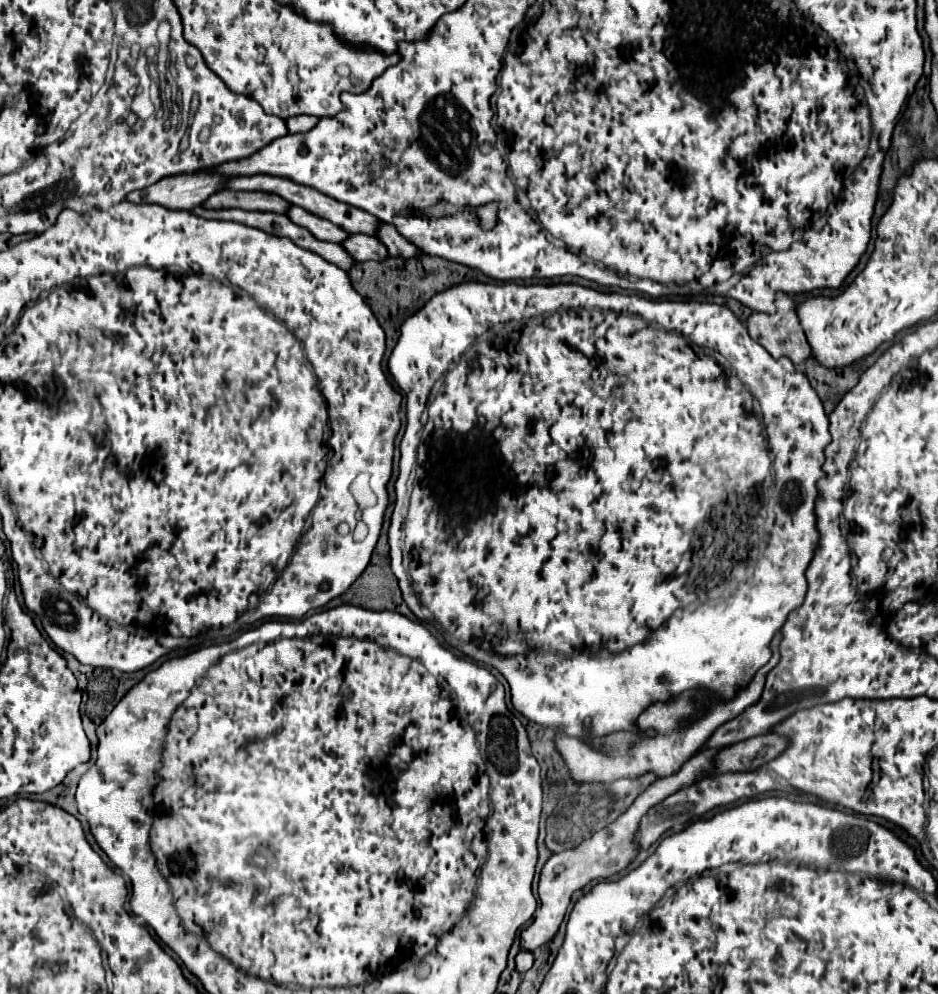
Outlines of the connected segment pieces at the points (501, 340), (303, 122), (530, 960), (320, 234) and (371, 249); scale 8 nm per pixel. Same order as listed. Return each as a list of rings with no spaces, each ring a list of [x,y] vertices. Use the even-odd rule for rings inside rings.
[[[464,282],[464,286],[456,286],[456,290],[446,290],[446,292],[444,292],[444,294],[436,294],[436,296],[434,296],[434,298],[432,298],[432,300],[428,300],[428,302],[426,302],[426,306],[424,306],[424,308],[422,308],[422,310],[418,310],[418,312],[416,312],[416,314],[414,314],[414,316],[410,316],[410,318],[408,318],[408,320],[406,320],[406,324],[404,324],[404,326],[402,326],[402,334],[400,334],[400,338],[398,338],[398,344],[396,344],[396,348],[394,348],[394,352],[392,352],[392,356],[390,356],[390,360],[388,360],[388,370],[390,370],[390,374],[392,374],[392,378],[394,378],[394,380],[396,380],[396,384],[398,384],[398,386],[400,386],[400,390],[402,390],[402,394],[404,394],[404,396],[406,396],[406,410],[408,410],[408,426],[406,426],[406,434],[404,434],[404,438],[402,438],[402,444],[400,444],[400,453],[401,453],[401,457],[400,457],[400,462],[399,462],[399,475],[398,475],[398,477],[397,477],[397,480],[396,480],[396,482],[395,482],[395,493],[396,493],[396,501],[395,501],[395,507],[394,507],[394,510],[393,510],[393,513],[392,513],[392,517],[391,517],[391,524],[390,524],[390,527],[389,527],[389,530],[388,530],[388,544],[389,544],[389,548],[390,548],[390,550],[389,550],[389,556],[390,556],[390,566],[391,566],[391,568],[392,568],[392,570],[394,570],[394,574],[396,574],[396,578],[397,578],[397,579],[398,579],[398,578],[406,578],[406,580],[410,580],[410,578],[412,578],[412,582],[414,582],[414,590],[416,590],[416,592],[418,592],[418,596],[420,596],[420,600],[422,600],[422,604],[424,604],[424,606],[426,606],[426,608],[428,608],[428,610],[430,610],[430,612],[432,612],[432,614],[434,614],[434,618],[436,618],[436,620],[438,620],[438,622],[440,622],[440,624],[442,624],[442,628],[444,628],[444,630],[446,630],[446,632],[448,632],[448,634],[450,634],[450,636],[454,636],[454,638],[460,638],[460,640],[462,640],[462,642],[470,642],[470,644],[474,644],[474,646],[478,646],[478,648],[480,648],[480,650],[482,650],[482,652],[484,652],[484,650],[486,650],[486,652],[484,652],[484,656],[482,656],[482,658],[484,658],[484,662],[486,662],[486,664],[492,664],[492,666],[494,666],[494,668],[496,668],[496,670],[498,670],[498,672],[500,672],[500,674],[502,674],[502,676],[504,676],[504,678],[506,678],[506,680],[508,680],[508,684],[510,684],[510,688],[512,688],[512,704],[514,704],[514,708],[516,708],[516,710],[518,710],[518,712],[520,712],[520,714],[524,714],[524,716],[526,716],[526,718],[528,718],[528,720],[532,720],[532,722],[536,722],[536,724],[540,724],[540,726],[548,726],[548,728],[552,728],[552,730],[558,730],[558,728],[564,728],[564,732],[566,732],[566,734],[568,734],[568,736],[576,736],[576,738],[588,738],[588,736],[600,736],[600,734],[610,734],[610,732],[616,732],[616,730],[636,730],[636,726],[634,726],[634,722],[636,722],[636,718],[638,718],[638,716],[640,716],[640,712],[642,712],[642,710],[646,710],[646,708],[648,708],[648,706],[650,706],[650,704],[652,704],[652,702],[658,702],[658,700],[660,700],[660,702],[666,702],[666,698],[672,698],[672,696],[676,696],[676,694],[682,694],[682,692],[684,692],[684,690],[694,690],[694,688],[706,688],[706,690],[712,690],[712,692],[718,692],[718,694],[722,694],[722,696],[726,696],[726,698],[732,698],[732,694],[736,694],[736,690],[738,690],[738,688],[742,688],[742,686],[746,686],[746,684],[748,684],[748,682],[750,682],[750,678],[752,678],[752,674],[754,674],[754,672],[756,672],[756,670],[758,670],[758,668],[760,668],[760,666],[764,666],[764,664],[766,664],[766,662],[768,662],[768,660],[770,660],[770,642],[772,642],[772,638],[774,638],[774,634],[776,634],[776,632],[778,632],[778,630],[780,630],[780,628],[782,628],[782,626],[784,626],[784,622],[786,622],[786,618],[788,618],[788,614],[790,614],[790,612],[792,612],[792,610],[794,610],[794,608],[796,608],[796,606],[800,606],[800,604],[802,604],[802,600],[804,600],[804,590],[806,590],[806,576],[804,576],[804,572],[806,572],[806,568],[808,568],[808,564],[810,564],[810,560],[812,560],[812,554],[814,554],[814,546],[816,546],[816,542],[818,542],[818,530],[816,530],[816,524],[814,524],[814,502],[816,502],[816,494],[818,494],[818,490],[816,490],[816,480],[820,480],[820,478],[824,478],[824,470],[822,470],[822,464],[824,464],[824,448],[826,448],[826,446],[828,446],[828,444],[830,444],[830,440],[832,440],[832,436],[830,436],[830,432],[828,432],[828,416],[826,416],[826,414],[824,414],[824,408],[822,408],[822,402],[820,402],[820,398],[818,398],[818,394],[816,394],[816,390],[814,390],[814,388],[812,388],[812,386],[810,386],[810,382],[808,382],[808,378],[806,378],[806,374],[804,374],[804,372],[800,372],[800,370],[798,370],[798,368],[796,368],[796,366],[794,366],[794,364],[792,364],[792,360],[788,360],[788,358],[778,358],[778,360],[774,360],[774,358],[772,358],[772,356],[770,356],[770,354],[768,354],[768,352],[766,352],[766,350],[764,350],[764,348],[762,348],[762,346],[760,346],[760,344],[758,344],[758,342],[754,342],[754,340],[752,340],[752,338],[750,338],[750,334],[748,334],[748,330],[746,330],[746,326],[744,326],[744,324],[742,324],[742,322],[740,322],[740,320],[738,320],[738,318],[736,318],[736,316],[734,316],[734,314],[732,314],[732,310],[728,310],[728,308],[726,308],[726,306],[718,306],[718,304],[704,304],[704,302],[702,302],[702,304],[700,304],[700,302],[674,302],[674,300],[662,300],[662,302],[658,302],[658,300],[648,300],[648,298],[642,298],[642,296],[638,296],[638,294],[604,294],[604,292],[598,292],[598,290],[592,290],[592,288],[584,288],[584,286],[578,286],[578,284],[550,284],[550,286],[544,286],[544,284],[530,284],[530,286],[526,286],[526,284],[514,284],[514,282],[510,282],[510,284],[482,284],[482,282]],[[702,346],[704,346],[704,348],[712,348],[712,350],[716,350],[716,352],[718,352],[718,354],[722,354],[722,356],[724,356],[724,358],[726,358],[726,360],[728,360],[728,362],[730,362],[730,366],[732,366],[732,368],[734,368],[734,370],[736,370],[736,374],[734,374],[734,372],[732,372],[732,370],[730,370],[730,368],[728,368],[728,366],[722,366],[722,364],[720,364],[720,366],[718,366],[718,360],[716,360],[716,358],[714,358],[714,356],[712,356],[712,354],[710,354],[710,352],[706,352],[706,350],[704,350],[704,348],[702,348]],[[442,376],[444,376],[444,384],[442,384],[442,388],[440,388],[440,392],[438,392],[438,396],[436,396],[436,398],[434,398],[434,402],[432,402],[432,404],[430,404],[430,410],[428,410],[428,414],[430,414],[430,418],[428,418],[428,422],[426,422],[426,426],[423,426],[423,425],[422,425],[422,422],[420,422],[420,416],[422,416],[422,412],[424,412],[424,410],[426,410],[426,404],[428,404],[428,396],[430,396],[430,392],[432,392],[432,386],[434,386],[434,384],[436,384],[436,380],[440,380],[440,378],[442,378]],[[744,386],[746,386],[746,388],[748,388],[748,390],[750,390],[750,394],[752,394],[752,396],[754,396],[754,398],[756,398],[756,400],[758,400],[758,404],[760,404],[760,412],[762,412],[762,422],[764,422],[764,426],[766,426],[766,434],[768,434],[768,442],[766,442],[766,440],[764,440],[764,426],[762,426],[762,422],[760,422],[760,418],[758,418],[758,414],[756,414],[756,410],[754,410],[754,402],[752,402],[752,396],[750,396],[750,394],[748,394],[748,390],[744,390]],[[768,446],[770,446],[770,452],[772,452],[772,456],[774,456],[774,462],[772,462],[772,468],[774,468],[774,484],[772,484],[772,502],[774,502],[774,506],[772,506],[772,508],[774,508],[774,526],[772,526],[772,530],[770,530],[770,540],[768,540],[768,542],[766,542],[766,538],[768,538],[768,490],[770,490],[770,456],[768,456]],[[730,570],[732,570],[732,572],[731,572],[731,575],[730,575],[730,576],[729,576],[729,577],[728,577],[728,578],[727,578],[727,579],[726,579],[726,580],[725,580],[725,581],[724,581],[724,578],[726,578],[726,572],[730,572]],[[586,718],[590,718],[590,720],[592,720],[592,722],[590,722],[590,726],[588,726],[588,728],[586,728],[586,726],[584,726],[584,720],[586,720]]]
[[[292,116],[286,120],[286,126],[290,130],[290,134],[298,134],[298,132],[308,132],[318,124],[316,116]]]
[[[520,950],[516,956],[516,970],[520,970],[524,974],[532,968],[532,964],[534,964],[534,954],[528,950]]]
[[[290,206],[288,216],[292,218],[292,222],[304,226],[306,230],[310,230],[310,232],[312,232],[316,238],[320,238],[320,240],[328,240],[328,242],[338,242],[338,244],[342,244],[342,242],[350,236],[344,228],[340,228],[340,226],[336,226],[336,224],[324,220],[324,218],[318,218],[318,216],[314,216],[314,214],[306,212],[306,210],[300,208],[300,206]]]
[[[352,234],[352,238],[348,238],[348,242],[344,242],[344,248],[358,262],[366,262],[366,260],[382,262],[390,256],[388,248],[382,242],[378,242],[378,238],[364,236],[364,234]]]

